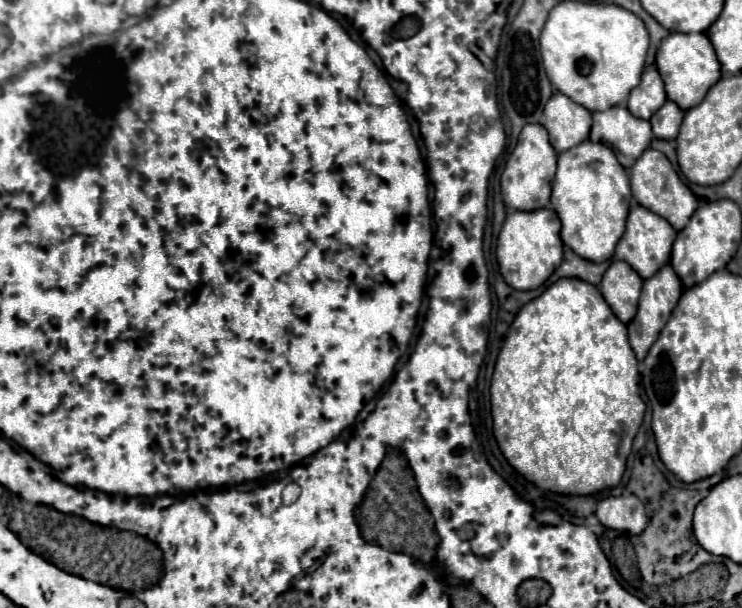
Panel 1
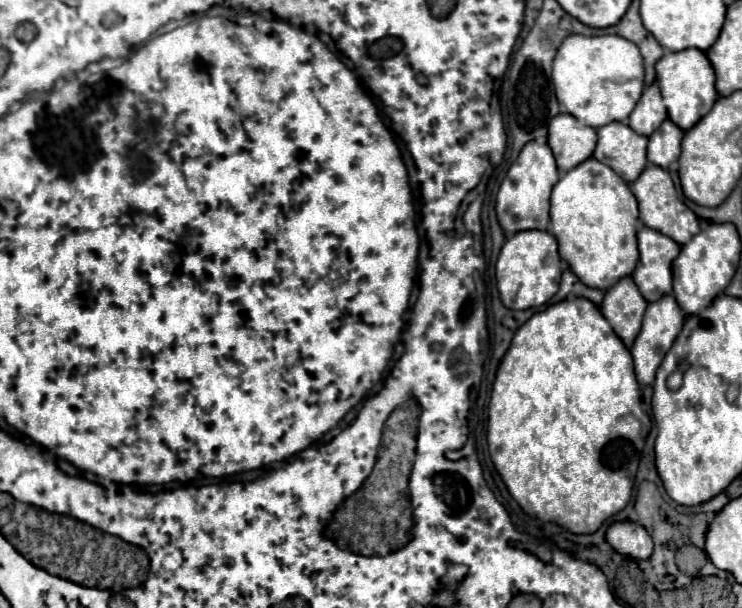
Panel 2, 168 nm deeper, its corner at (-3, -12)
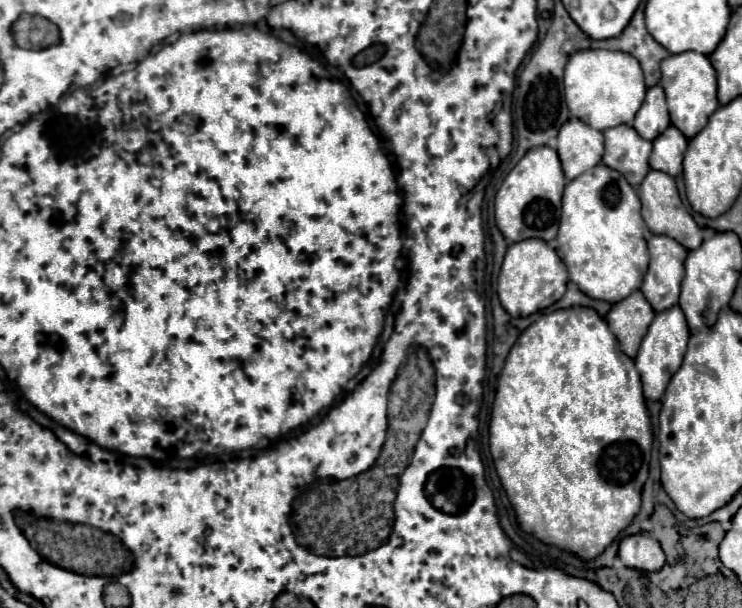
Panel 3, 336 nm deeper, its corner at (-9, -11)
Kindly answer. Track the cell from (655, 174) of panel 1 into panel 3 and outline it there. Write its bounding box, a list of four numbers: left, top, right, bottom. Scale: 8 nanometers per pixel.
[637,171,703,251]

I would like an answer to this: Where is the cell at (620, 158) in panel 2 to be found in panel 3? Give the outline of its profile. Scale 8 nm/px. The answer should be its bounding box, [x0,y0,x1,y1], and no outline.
[603,125,651,187]

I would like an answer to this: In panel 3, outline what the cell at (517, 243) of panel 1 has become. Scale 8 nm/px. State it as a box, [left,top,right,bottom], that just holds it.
[497,239,567,317]

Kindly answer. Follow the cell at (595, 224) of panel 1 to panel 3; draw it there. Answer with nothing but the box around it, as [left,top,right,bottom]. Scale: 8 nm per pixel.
[557,163,649,305]

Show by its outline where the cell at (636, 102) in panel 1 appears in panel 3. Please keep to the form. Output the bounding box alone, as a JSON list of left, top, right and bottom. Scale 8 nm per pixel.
[633,85,671,141]

